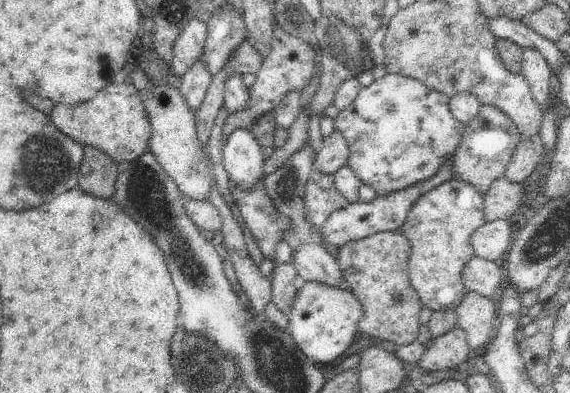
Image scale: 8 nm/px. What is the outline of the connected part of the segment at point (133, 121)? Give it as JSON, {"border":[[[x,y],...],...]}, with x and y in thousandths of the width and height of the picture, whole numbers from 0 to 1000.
{"border":[[[200,209],[181,221],[161,252],[137,267],[98,267],[88,303],[111,341],[116,338],[147,374],[177,379],[214,425],[242,405],[261,374],[265,318],[246,239],[232,211]]]}

